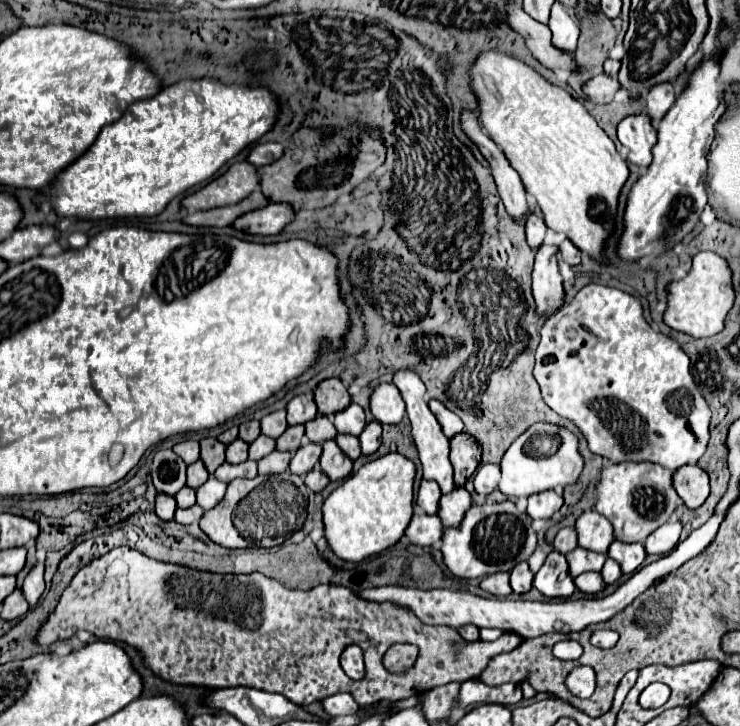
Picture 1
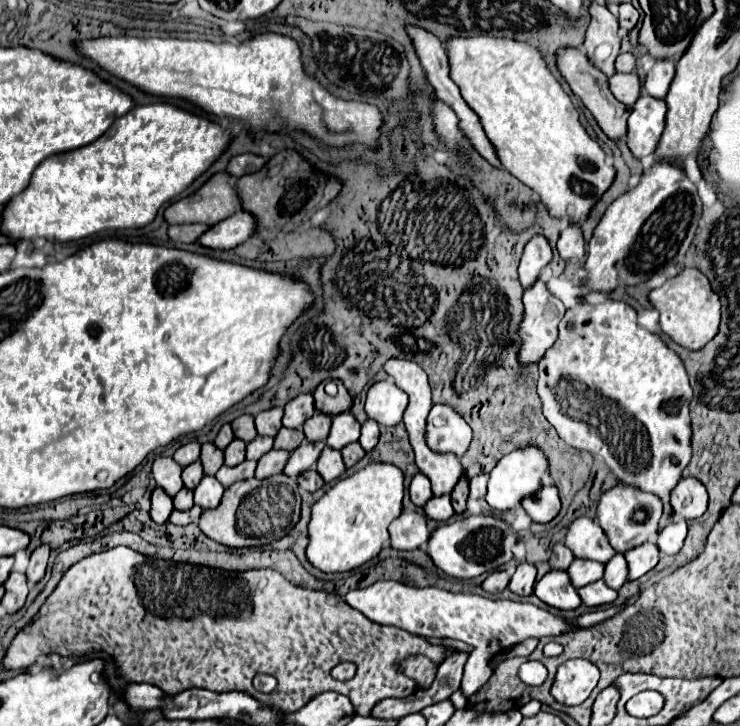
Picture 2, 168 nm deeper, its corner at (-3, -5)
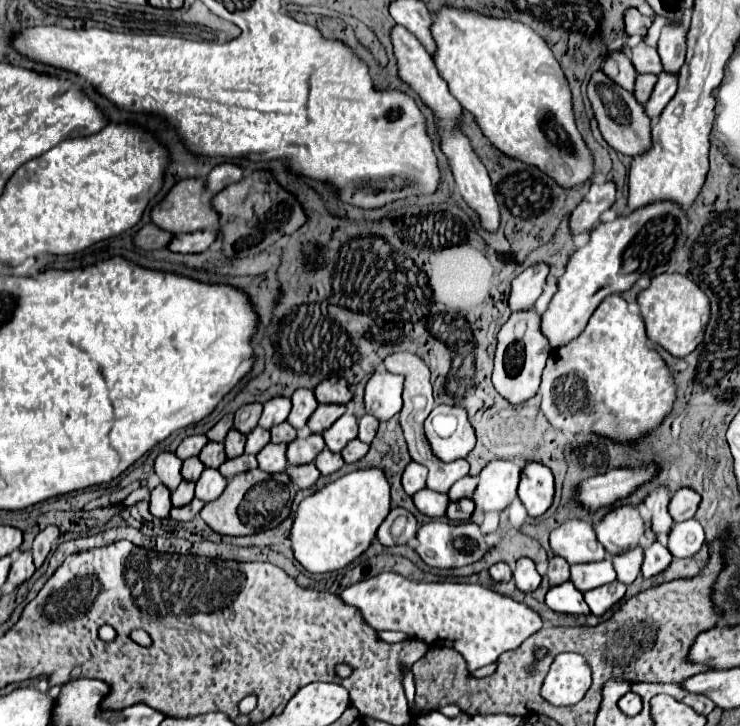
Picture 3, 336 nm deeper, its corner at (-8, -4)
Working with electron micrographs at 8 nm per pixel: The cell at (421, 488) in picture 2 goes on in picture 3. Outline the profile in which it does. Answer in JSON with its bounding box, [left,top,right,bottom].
[401,462,425,496]

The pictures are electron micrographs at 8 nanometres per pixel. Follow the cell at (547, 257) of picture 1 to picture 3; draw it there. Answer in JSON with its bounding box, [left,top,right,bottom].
[493,310,551,404]

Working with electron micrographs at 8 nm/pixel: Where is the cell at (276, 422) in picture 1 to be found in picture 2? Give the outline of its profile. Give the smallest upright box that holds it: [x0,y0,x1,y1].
[256,409,282,437]

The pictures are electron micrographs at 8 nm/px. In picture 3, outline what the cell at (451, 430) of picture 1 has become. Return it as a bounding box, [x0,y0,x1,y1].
[425,406,475,462]

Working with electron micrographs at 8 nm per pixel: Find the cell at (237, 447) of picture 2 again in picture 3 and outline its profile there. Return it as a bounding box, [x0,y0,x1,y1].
[225,428,245,458]

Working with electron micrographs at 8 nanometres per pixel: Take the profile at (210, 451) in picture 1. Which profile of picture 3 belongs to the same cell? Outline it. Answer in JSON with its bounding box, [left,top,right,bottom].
[199,442,225,468]

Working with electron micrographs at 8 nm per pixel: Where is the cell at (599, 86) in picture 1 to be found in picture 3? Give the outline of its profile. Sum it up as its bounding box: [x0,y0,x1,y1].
[635,74,657,104]

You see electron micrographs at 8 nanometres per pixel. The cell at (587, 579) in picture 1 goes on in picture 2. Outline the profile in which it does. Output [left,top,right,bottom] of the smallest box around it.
[578,579,618,607]

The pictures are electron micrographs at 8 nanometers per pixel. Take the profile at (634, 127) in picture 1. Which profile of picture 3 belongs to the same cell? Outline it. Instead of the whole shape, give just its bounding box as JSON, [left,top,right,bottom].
[645,72,679,118]

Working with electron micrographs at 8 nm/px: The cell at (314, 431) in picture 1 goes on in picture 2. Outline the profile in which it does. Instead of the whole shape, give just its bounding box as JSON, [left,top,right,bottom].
[304,413,332,441]

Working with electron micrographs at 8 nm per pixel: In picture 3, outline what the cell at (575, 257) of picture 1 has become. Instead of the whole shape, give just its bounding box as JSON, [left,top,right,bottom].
[571,180,617,234]

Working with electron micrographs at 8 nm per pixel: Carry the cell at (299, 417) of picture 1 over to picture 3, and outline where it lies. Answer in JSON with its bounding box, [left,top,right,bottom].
[287,388,319,430]

